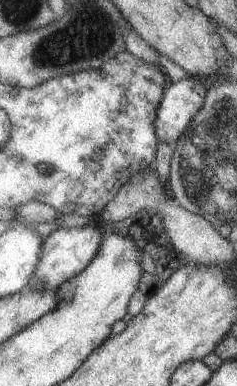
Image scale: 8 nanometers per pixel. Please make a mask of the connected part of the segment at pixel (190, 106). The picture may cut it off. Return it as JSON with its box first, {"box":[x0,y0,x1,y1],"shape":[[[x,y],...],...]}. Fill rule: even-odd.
{"box":[153,77,206,147],"shape":[[[194,77],[166,86],[153,121],[155,138],[173,147],[202,107],[206,92],[206,83]]]}

